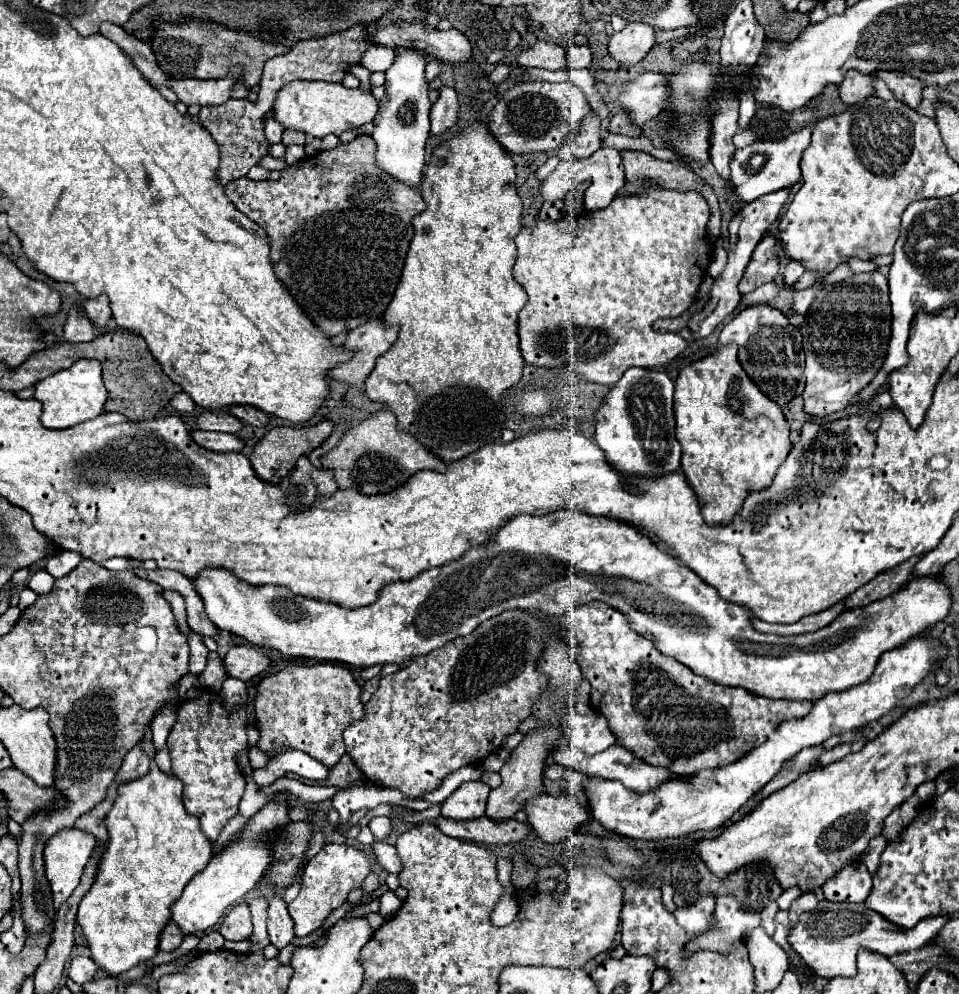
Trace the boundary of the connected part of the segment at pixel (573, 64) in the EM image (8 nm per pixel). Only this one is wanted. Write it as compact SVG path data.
M572 46L566 54L566 70L580 70L588 68L592 62L592 52L588 46Z

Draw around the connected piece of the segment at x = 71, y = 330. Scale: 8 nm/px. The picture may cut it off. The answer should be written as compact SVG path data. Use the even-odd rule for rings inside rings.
M72 310L68 314L66 326L64 326L64 338L70 344L78 344L78 342L92 342L96 338L96 328L92 326L92 322L86 318L84 312L80 310Z

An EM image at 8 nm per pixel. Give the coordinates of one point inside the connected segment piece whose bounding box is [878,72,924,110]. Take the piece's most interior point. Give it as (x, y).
(909, 90)

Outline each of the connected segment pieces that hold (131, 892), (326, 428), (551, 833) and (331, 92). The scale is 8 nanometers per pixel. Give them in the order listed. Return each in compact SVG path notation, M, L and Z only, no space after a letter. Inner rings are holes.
M150 723L141 741L142 748L150 756L150 772L142 778L124 782L118 786L118 796L110 812L106 814L108 828L108 848L104 852L100 870L92 888L86 892L78 906L78 924L84 930L88 940L88 948L92 952L92 960L104 970L108 976L118 976L142 960L150 960L158 954L160 932L170 920L170 906L182 896L182 890L212 858L212 844L200 830L200 820L186 812L182 804L182 784L178 778L164 774L154 760L156 750L152 743Z
M322 420L322 422L318 422L314 426L306 426L306 428L288 428L288 426L282 426L282 428L270 430L254 446L254 452L250 454L250 464L256 470L256 476L260 480L268 482L268 484L278 484L280 478L288 476L296 468L296 460L300 456L310 454L314 448L318 448L322 442L326 442L328 436L332 434L332 430L334 430L334 424L328 422L328 420Z
M540 794L528 806L528 824L546 844L560 844L574 836L574 832L590 820L590 814L568 794Z
M290 82L284 86L274 104L274 118L284 124L284 128L302 130L314 138L324 138L326 134L340 136L344 130L360 128L366 122L372 122L376 116L376 98L370 90L346 88L342 84L326 82Z

